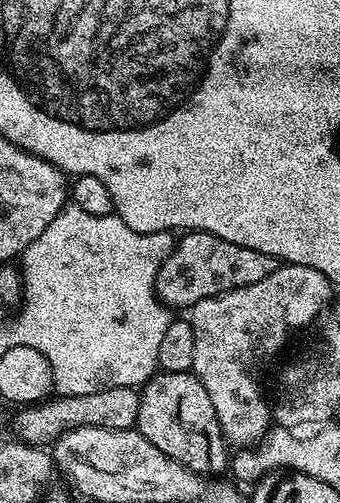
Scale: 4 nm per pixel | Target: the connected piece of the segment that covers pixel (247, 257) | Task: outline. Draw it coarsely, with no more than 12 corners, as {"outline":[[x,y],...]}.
{"outline":[[183,233],[158,269],[167,307],[193,308],[278,269],[279,259]]}

